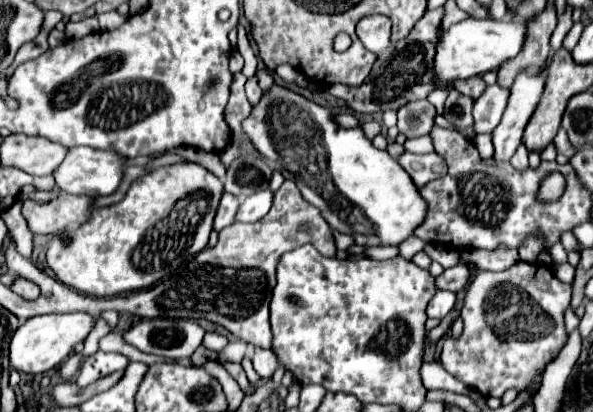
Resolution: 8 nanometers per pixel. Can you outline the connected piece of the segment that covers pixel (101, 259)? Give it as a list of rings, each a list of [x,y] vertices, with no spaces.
[[[179,162],[161,166],[151,174],[137,178],[121,202],[105,208],[93,208],[91,218],[77,230],[53,236],[53,242],[47,248],[47,264],[63,284],[95,298],[111,298],[123,292],[149,288],[173,274],[189,256],[199,254],[207,246],[223,192],[223,182],[201,164]]]

